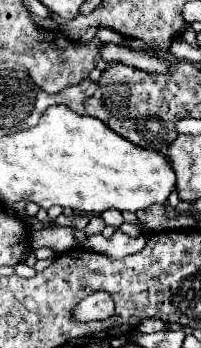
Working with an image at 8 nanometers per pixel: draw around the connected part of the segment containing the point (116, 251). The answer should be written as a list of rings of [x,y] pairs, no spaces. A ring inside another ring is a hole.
[[[119,230],[111,236],[111,238],[103,238],[101,234],[89,236],[85,248],[99,252],[107,258],[125,258],[127,254],[139,252],[147,242],[147,236],[139,236],[139,238],[129,238],[125,234],[121,234]]]

